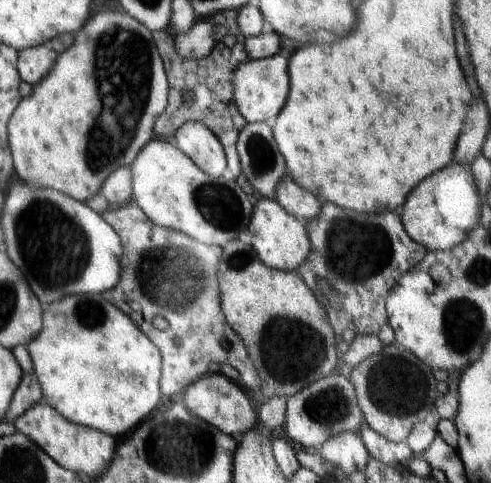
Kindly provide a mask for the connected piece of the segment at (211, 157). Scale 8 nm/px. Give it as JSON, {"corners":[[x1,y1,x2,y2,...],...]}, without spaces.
{"corners":[[196,121,182,124,174,134,174,145,212,178,220,178,227,167,227,156,217,136]]}

